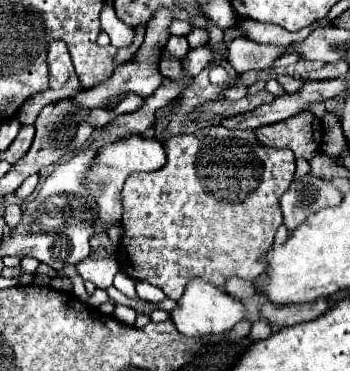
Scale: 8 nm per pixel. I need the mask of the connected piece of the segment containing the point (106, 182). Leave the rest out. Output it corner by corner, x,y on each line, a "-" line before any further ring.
131,136
131,138
119,140
117,144
107,144
99,152
99,156
91,168
91,174
87,178
87,184
89,184
89,192
93,192
93,198
99,204
101,220
105,222
105,226
115,226
121,222
121,214
123,214
121,188
123,188
123,182
127,180
127,176
133,172
155,172
165,166
165,160
167,160
167,154
163,152
161,142
155,138
151,138
151,140
143,138
143,136

